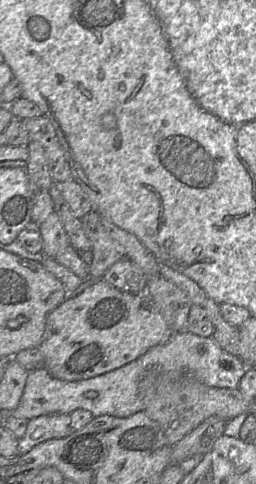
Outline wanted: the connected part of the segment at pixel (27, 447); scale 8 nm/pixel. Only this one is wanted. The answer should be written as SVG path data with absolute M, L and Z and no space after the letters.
M68 414L42 415L30 419L24 436L19 439L18 454L26 454L47 440L65 438L73 432Z

